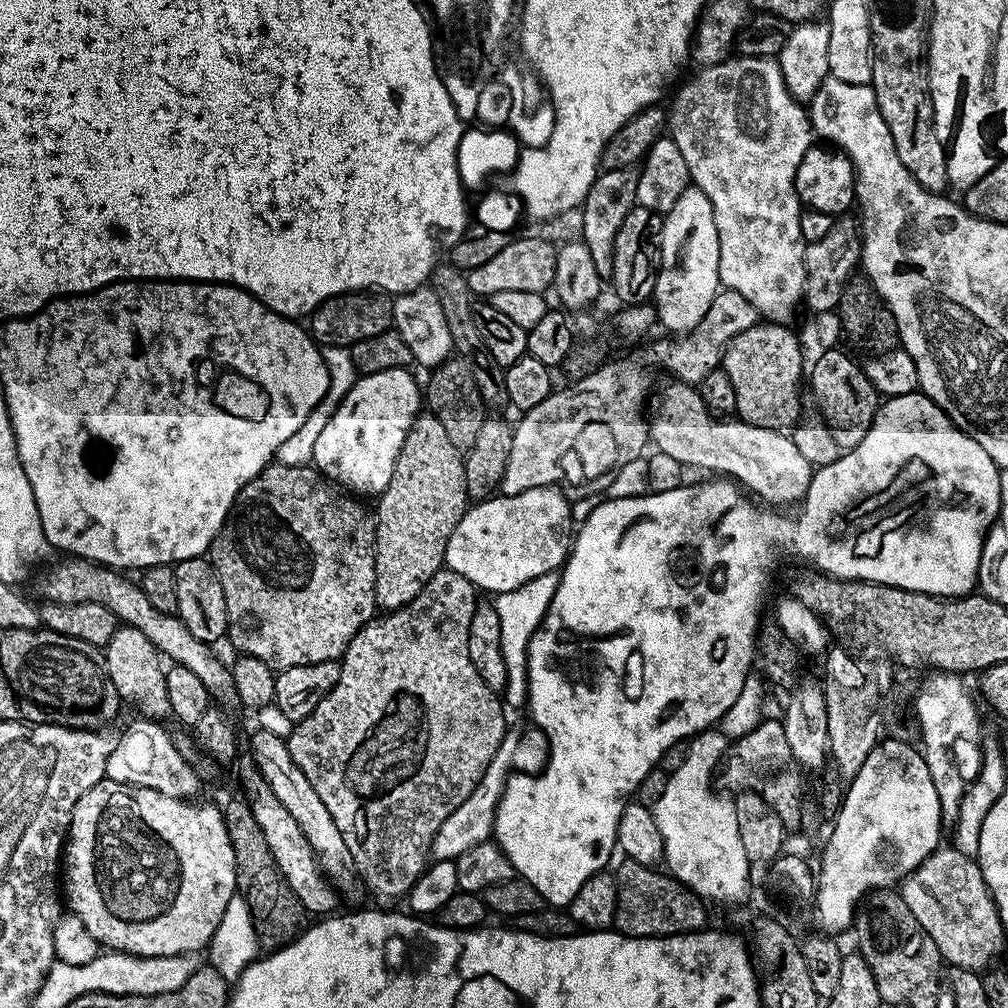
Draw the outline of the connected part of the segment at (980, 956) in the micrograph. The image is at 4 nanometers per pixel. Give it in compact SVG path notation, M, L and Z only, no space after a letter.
M941 846L903 880L898 891L910 906L910 914L934 938L934 946L951 967L980 972L999 961L996 959L1004 952L1006 925L1000 921L1000 911L973 857L962 854L955 846Z

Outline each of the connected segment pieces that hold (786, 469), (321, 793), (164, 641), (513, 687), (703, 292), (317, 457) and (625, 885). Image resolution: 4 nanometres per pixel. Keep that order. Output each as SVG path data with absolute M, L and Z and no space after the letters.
M668 382L660 392L656 405L651 405L650 419L648 420L648 435L655 451L668 454L681 465L694 466L710 470L712 474L724 475L734 479L747 491L752 490L763 503L770 506L788 506L790 502L799 503L808 492L814 471L812 464L806 461L794 446L791 435L766 430L762 426L746 424L739 418L721 418L711 416L706 410L706 402L702 402L699 391L689 384Z
M446 566L441 568L434 574L434 578L430 578L430 582L426 582L422 594L418 594L418 598L414 598L412 603L405 608L393 608L387 614L369 620L362 630L358 630L358 634L354 634L339 661L340 677L334 690L330 690L330 694L326 694L326 698L322 698L322 702L318 702L312 713L299 721L286 738L290 758L294 758L294 762L298 762L298 770L302 770L306 778L310 778L310 786L314 786L318 798L326 802L326 810L330 810L334 818L334 826L342 830L342 838L350 849L350 855L354 857L354 866L358 866L358 874L365 889L371 895L373 892L380 900L403 901L415 886L416 879L424 875L430 860L432 839L438 834L438 828L442 826L442 822L446 822L446 818L450 818L450 814L454 814L454 810L458 810L458 806L462 806L462 802L466 802L466 798L470 798L474 786L482 782L482 774L486 774L490 758L494 758L506 735L505 705L501 697L492 692L490 686L482 682L482 678L478 678L478 670L474 670L474 662L470 662L470 618L474 618L477 603L478 590L471 582Z
M64 558L61 564L56 564L53 568L48 568L45 572L40 572L36 576L36 592L41 597L41 601L49 604L77 604L78 602L98 602L102 606L109 608L117 621L123 622L129 628L137 628L142 630L142 634L146 634L146 638L150 638L150 642L154 642L154 646L160 652L161 657L167 658L173 665L181 664L186 666L186 670L191 670L195 676L202 682L202 686L206 686L209 697L216 702L224 702L220 700L235 701L236 690L232 681L232 669L226 663L223 664L218 657L212 653L213 649L209 645L204 644L198 638L194 638L194 634L190 634L190 630L186 630L186 626L180 621L180 617L171 613L158 610L154 606L154 602L150 602L150 598L146 598L146 594L141 590L139 583L135 579L127 580L127 575L121 574L117 569L107 567L103 564L93 564L91 560L81 560L79 558Z
M559 571L547 572L518 586L518 590L501 592L495 597L498 622L502 622L502 658L506 660L508 679L502 693L502 700L509 709L525 707L528 698L528 643L536 633L536 627L544 620L546 610L558 590L559 581Z
M689 186L674 202L674 206L664 216L664 229L660 235L660 271L656 273L656 285L652 291L654 316L668 334L683 334L694 330L706 310L710 310L710 302L714 302L717 292L721 291L720 275L718 274L718 230L714 226L714 210L710 206L710 198L702 194L694 186Z
M399 368L357 379L322 434L318 434L318 442L314 442L312 464L321 476L361 497L376 498L386 490L402 442L406 442L412 421L422 412L422 388L416 385L412 374L407 368Z
M630 859L623 861L620 869L615 869L616 885L618 886L618 906L616 907L615 931L624 936L677 936L683 932L698 932L705 927L708 912L705 901L686 885L680 883L675 876L655 867L639 864Z

